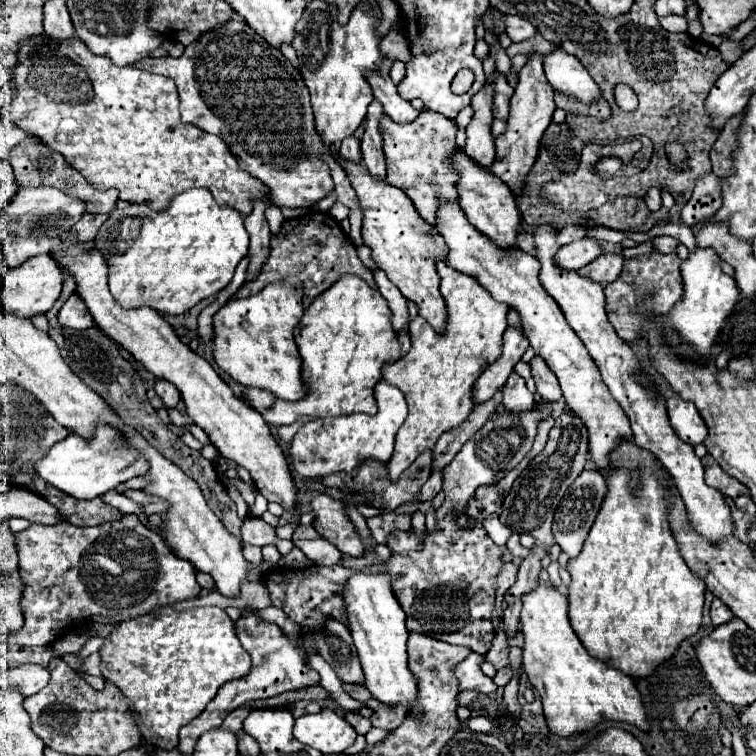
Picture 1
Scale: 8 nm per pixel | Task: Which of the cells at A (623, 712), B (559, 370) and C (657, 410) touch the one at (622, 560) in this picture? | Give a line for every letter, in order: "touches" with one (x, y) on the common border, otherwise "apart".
A: touches (585, 647)
B: touches (612, 452)
C: touches (647, 450)

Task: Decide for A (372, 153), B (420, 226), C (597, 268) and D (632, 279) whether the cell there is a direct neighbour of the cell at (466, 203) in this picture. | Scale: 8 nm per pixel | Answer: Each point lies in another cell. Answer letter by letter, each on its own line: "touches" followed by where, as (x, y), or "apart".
A: apart
B: apart
C: apart
D: apart

